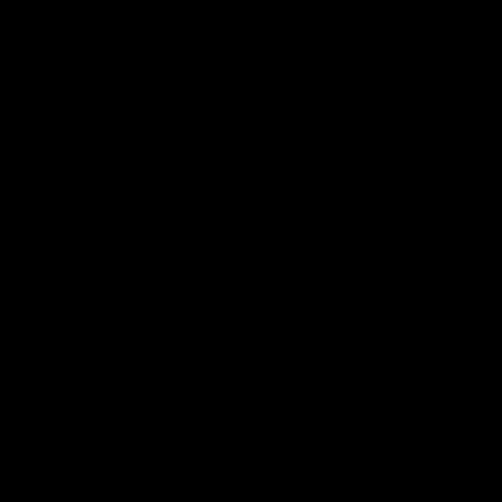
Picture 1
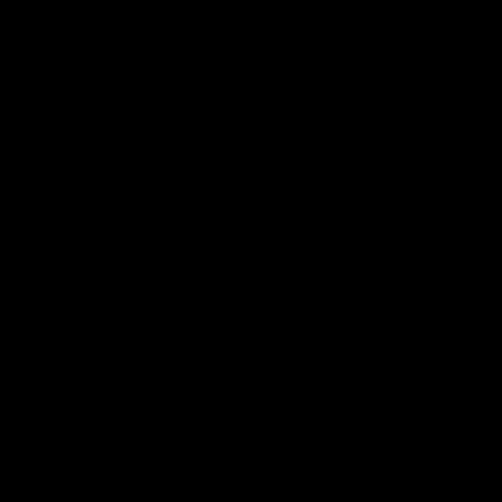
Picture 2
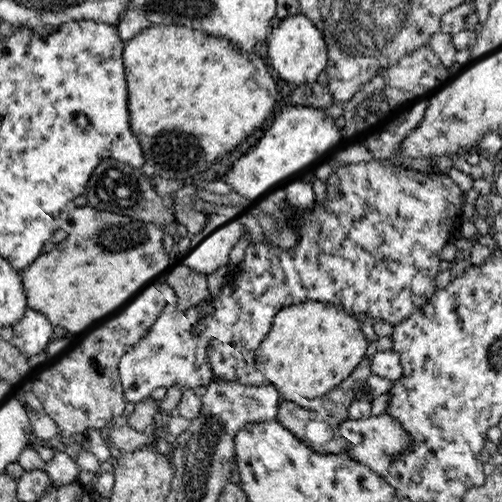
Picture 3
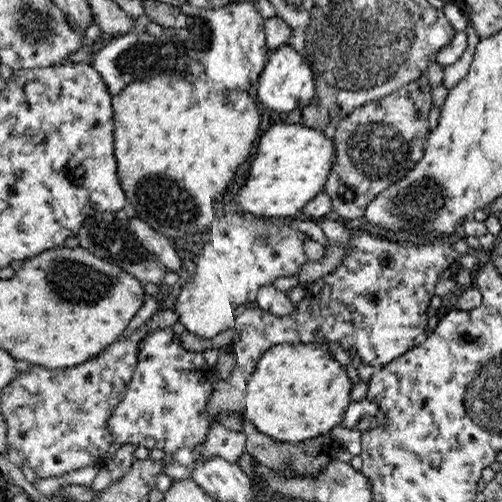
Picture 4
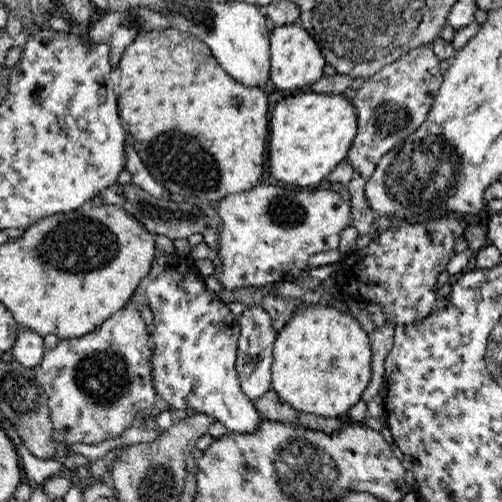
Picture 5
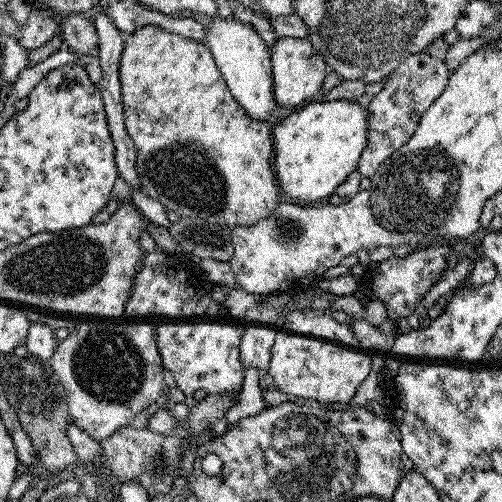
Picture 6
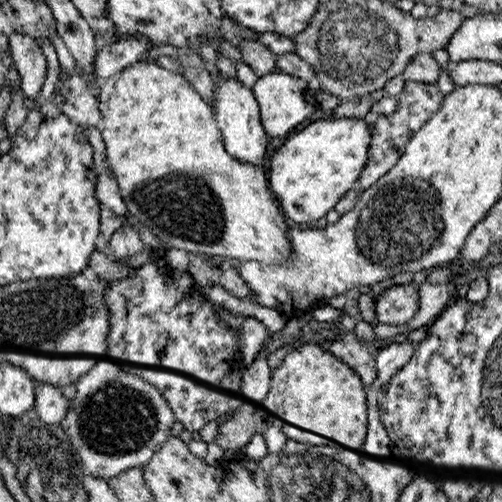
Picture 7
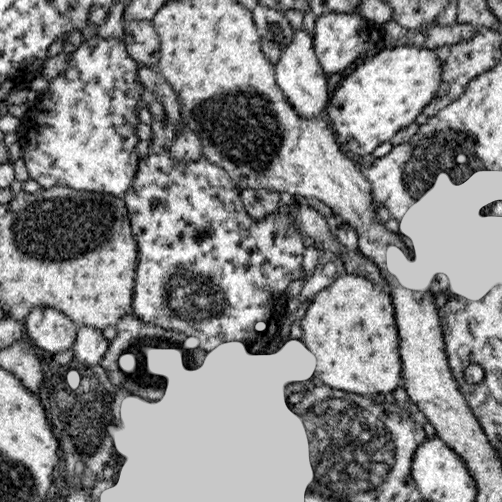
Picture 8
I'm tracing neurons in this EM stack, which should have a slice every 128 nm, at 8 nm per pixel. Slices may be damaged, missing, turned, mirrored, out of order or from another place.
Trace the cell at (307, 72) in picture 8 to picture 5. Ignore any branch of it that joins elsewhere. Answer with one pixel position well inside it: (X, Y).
(237, 32)

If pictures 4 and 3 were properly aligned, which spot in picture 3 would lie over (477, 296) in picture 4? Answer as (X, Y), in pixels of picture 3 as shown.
(485, 248)

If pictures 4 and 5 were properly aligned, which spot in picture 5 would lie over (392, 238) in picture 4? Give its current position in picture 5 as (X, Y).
(407, 203)

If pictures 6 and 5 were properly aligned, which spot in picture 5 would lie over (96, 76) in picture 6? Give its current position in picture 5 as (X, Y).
(98, 65)

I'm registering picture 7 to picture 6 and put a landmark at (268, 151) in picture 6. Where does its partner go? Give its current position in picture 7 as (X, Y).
(257, 175)

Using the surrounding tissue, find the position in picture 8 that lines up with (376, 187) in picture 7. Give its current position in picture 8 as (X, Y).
(427, 123)

